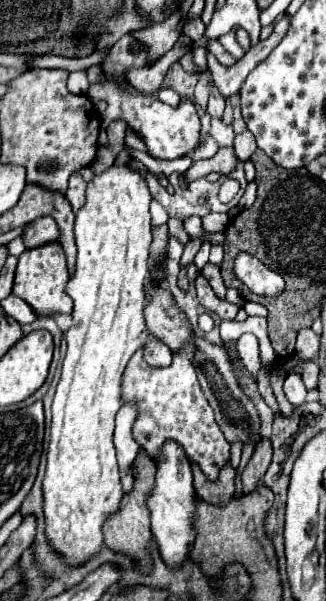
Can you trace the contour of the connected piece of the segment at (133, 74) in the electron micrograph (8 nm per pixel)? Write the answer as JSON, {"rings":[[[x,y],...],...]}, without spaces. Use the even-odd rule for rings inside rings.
{"rings":[[[182,34],[182,36],[178,38],[178,42],[174,44],[174,48],[172,48],[168,54],[164,54],[156,64],[148,66],[148,68],[140,68],[140,66],[126,68],[124,76],[126,76],[128,84],[130,84],[132,88],[136,88],[138,92],[144,92],[144,94],[156,92],[156,90],[162,86],[168,68],[170,68],[176,60],[180,60],[180,58],[184,56],[184,52],[190,48],[190,44],[192,44],[192,40]]]}

